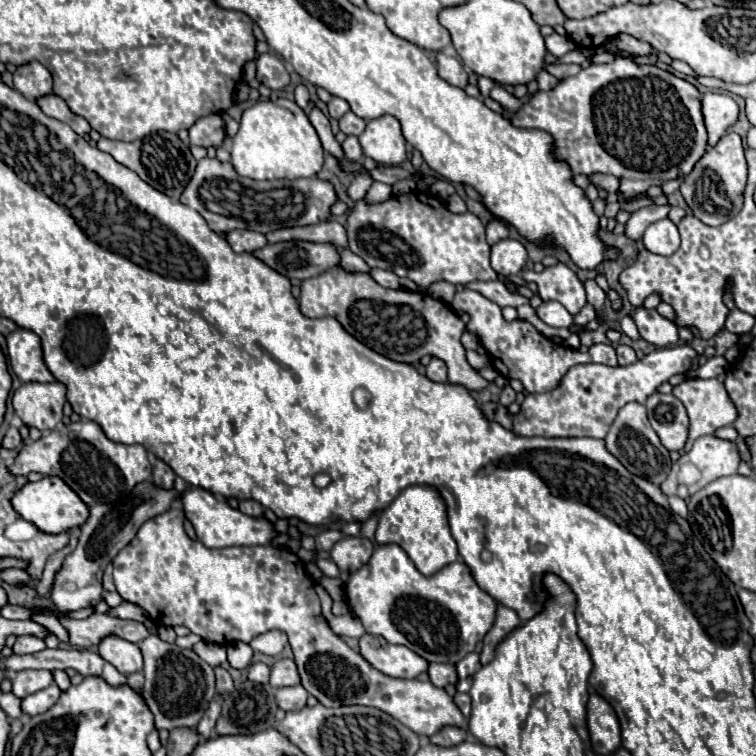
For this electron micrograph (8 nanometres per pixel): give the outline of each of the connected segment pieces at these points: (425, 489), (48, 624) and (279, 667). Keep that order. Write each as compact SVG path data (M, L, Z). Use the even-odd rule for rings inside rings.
M408 486L380 512L376 544L398 544L426 576L458 560L458 548L450 534L444 498L432 486Z
M37 614L33 615L31 620L47 628L50 632L55 634L60 641L68 643L68 632L60 624L57 617Z
M282 658L282 660L278 660L272 668L270 668L270 684L272 684L274 688L300 684L300 676L298 676L298 670L296 670L294 660ZM272 668L274 668L274 674L272 674Z

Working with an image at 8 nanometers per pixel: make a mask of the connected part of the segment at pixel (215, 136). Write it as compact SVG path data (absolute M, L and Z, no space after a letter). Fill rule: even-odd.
M210 114L204 116L200 120L196 120L196 124L192 124L190 132L190 144L194 146L222 146L224 142L224 120L220 118L220 114Z

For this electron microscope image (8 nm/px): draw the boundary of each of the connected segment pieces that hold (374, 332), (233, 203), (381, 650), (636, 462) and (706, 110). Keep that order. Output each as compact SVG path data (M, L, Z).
M334 266L320 276L304 280L300 290L302 292L298 304L304 316L336 318L348 334L390 360L416 364L424 354L428 354L446 362L450 384L460 384L468 390L484 390L490 383L500 388L509 385L508 379L502 375L488 382L468 364L466 350L460 342L460 336L466 332L466 324L448 304L432 298L430 294L384 288L374 282L370 274L346 272L340 266Z
M202 158L198 162L198 168L190 180L190 184L186 186L186 190L180 196L180 202L190 206L192 210L196 210L206 222L208 226L216 232L216 234L226 234L230 230L256 230L262 234L268 234L272 230L278 228L286 228L286 226L308 226L308 224L318 224L320 220L328 220L330 218L330 208L332 204L338 200L338 194L334 190L334 186L328 180L320 180L316 176L312 178L300 178L300 180L252 180L252 178L244 178L240 176L230 162L220 162L218 158Z
M364 634L360 638L360 654L380 672L392 678L418 678L418 674L428 670L428 662L416 656L406 646L390 644L382 636Z
M624 404L624 408L620 408L616 420L612 422L612 428L610 428L608 436L604 438L604 442L606 442L608 452L612 456L616 456L628 472L632 472L640 478L646 478L656 486L660 486L666 480L666 476L670 472L670 466L672 466L670 454L660 444L656 432L652 430L644 404Z
M706 92L702 94L702 114L708 130L708 144L714 146L730 124L738 118L738 104L728 96L720 92Z

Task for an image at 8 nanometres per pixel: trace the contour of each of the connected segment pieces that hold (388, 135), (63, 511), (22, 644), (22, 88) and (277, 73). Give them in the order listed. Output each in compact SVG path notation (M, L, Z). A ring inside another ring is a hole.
M380 116L368 120L366 130L358 136L366 156L384 166L398 166L406 160L406 140L400 130L400 122L394 116Z
M44 476L38 482L28 482L20 492L16 492L16 496L12 498L12 506L20 514L20 518L36 524L42 532L48 534L66 532L70 528L82 526L88 520L88 506L58 476Z
M18 636L12 650L16 654L32 654L32 652L40 652L44 650L44 640L38 638L38 636Z
M30 62L14 72L14 86L28 100L38 100L52 92L52 74L40 62Z
M260 54L256 60L256 80L272 90L282 90L288 86L290 74L276 54Z

